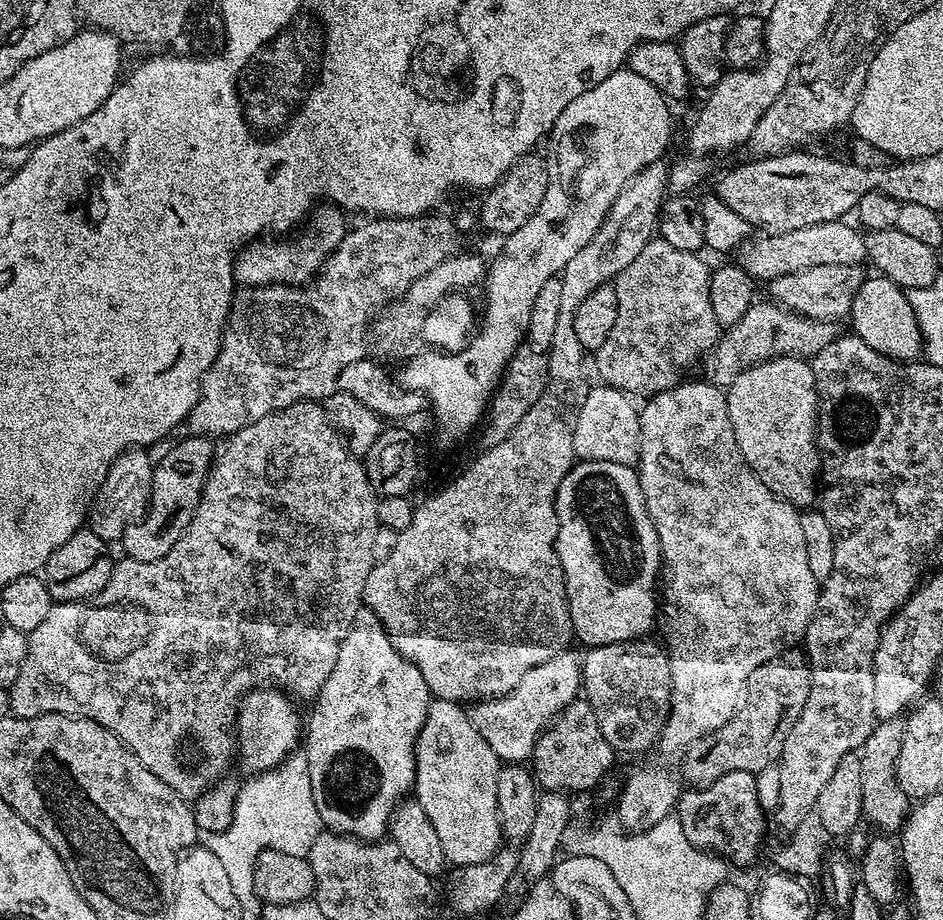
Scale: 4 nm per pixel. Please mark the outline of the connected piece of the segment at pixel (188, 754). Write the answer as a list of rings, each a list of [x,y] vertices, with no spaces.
[[[299,400],[296,404],[286,406],[277,412],[266,414],[266,418],[258,418],[258,422],[254,422],[250,426],[242,426],[242,430],[233,432],[231,436],[223,441],[224,444],[215,449],[214,455],[210,461],[208,476],[204,480],[204,489],[200,495],[200,501],[196,507],[196,513],[192,515],[192,521],[178,542],[174,542],[174,546],[170,546],[170,554],[163,555],[158,558],[158,562],[138,562],[127,558],[120,558],[113,563],[112,573],[110,574],[110,582],[106,582],[106,586],[102,586],[102,590],[98,594],[94,594],[90,600],[65,600],[63,602],[53,603],[50,614],[46,614],[46,622],[42,622],[42,626],[38,626],[33,632],[27,633],[28,649],[26,650],[26,658],[22,664],[22,670],[18,674],[18,678],[13,682],[9,691],[10,706],[12,707],[11,715],[18,718],[34,718],[42,714],[66,714],[67,716],[81,716],[87,720],[98,722],[98,726],[106,726],[106,730],[110,730],[119,738],[126,747],[136,753],[136,757],[152,774],[158,774],[158,778],[162,778],[162,782],[166,782],[166,786],[170,786],[170,790],[178,793],[182,799],[195,802],[213,787],[221,779],[220,771],[228,764],[228,759],[233,759],[234,756],[234,712],[238,701],[247,696],[257,686],[283,686],[285,689],[297,692],[302,699],[311,701],[322,690],[322,686],[326,682],[326,678],[330,678],[330,670],[334,670],[334,662],[338,662],[338,650],[342,650],[342,642],[346,638],[346,634],[350,634],[352,624],[356,620],[356,616],[360,613],[361,607],[364,604],[364,591],[366,590],[366,578],[370,578],[370,570],[372,565],[376,563],[374,558],[374,534],[379,528],[379,506],[377,504],[378,497],[376,491],[370,486],[370,478],[364,469],[364,461],[357,453],[349,450],[344,442],[343,436],[337,432],[336,427],[332,425],[331,420],[324,412],[323,403],[315,400]]]

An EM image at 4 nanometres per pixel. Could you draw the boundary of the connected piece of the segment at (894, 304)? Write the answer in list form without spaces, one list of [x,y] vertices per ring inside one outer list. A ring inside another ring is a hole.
[[[887,278],[865,279],[864,285],[852,299],[851,331],[861,336],[874,348],[896,360],[915,360],[924,348],[924,336],[918,326],[918,318],[908,301],[908,292]]]

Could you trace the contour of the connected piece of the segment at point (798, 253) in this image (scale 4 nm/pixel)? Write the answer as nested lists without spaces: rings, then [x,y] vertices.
[[[844,220],[802,226],[800,230],[790,230],[788,234],[781,236],[760,234],[757,237],[757,240],[749,239],[739,252],[741,251],[740,256],[745,260],[741,261],[746,265],[748,273],[760,282],[771,282],[778,276],[806,270],[810,266],[863,265],[868,255],[863,235],[859,231],[856,233]]]

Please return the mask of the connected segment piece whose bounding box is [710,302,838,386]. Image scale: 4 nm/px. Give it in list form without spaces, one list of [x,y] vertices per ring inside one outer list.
[[[767,302],[768,304],[753,303],[752,307],[734,322],[721,335],[720,340],[712,347],[710,361],[712,360],[711,383],[727,386],[738,378],[748,368],[761,364],[775,356],[799,356],[811,358],[818,354],[838,335],[837,325],[826,320],[811,320],[809,316],[800,316],[791,312],[783,304]]]

